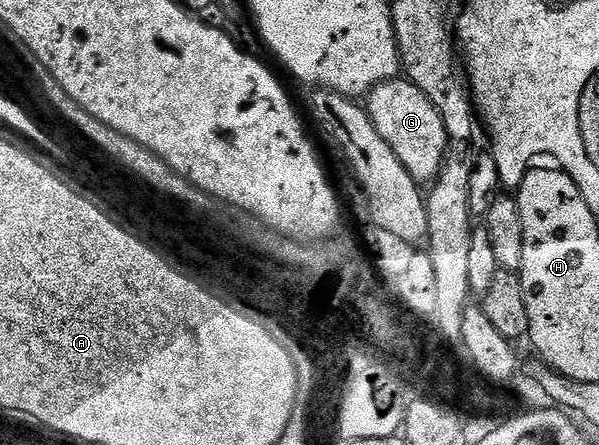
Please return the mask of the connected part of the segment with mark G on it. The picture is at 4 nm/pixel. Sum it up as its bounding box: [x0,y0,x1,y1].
[368,79,448,183]

